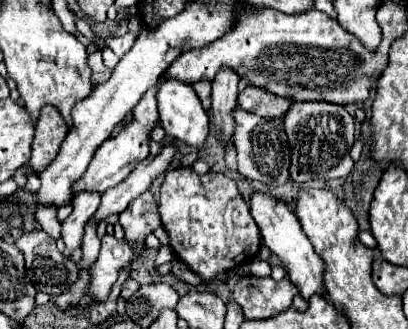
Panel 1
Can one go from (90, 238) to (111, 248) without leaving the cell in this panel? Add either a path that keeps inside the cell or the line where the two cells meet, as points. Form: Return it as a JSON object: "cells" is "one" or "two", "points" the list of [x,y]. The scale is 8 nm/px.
{"cells":"two","points":[[90,266],[97,260],[97,257],[99,256],[101,239]]}

